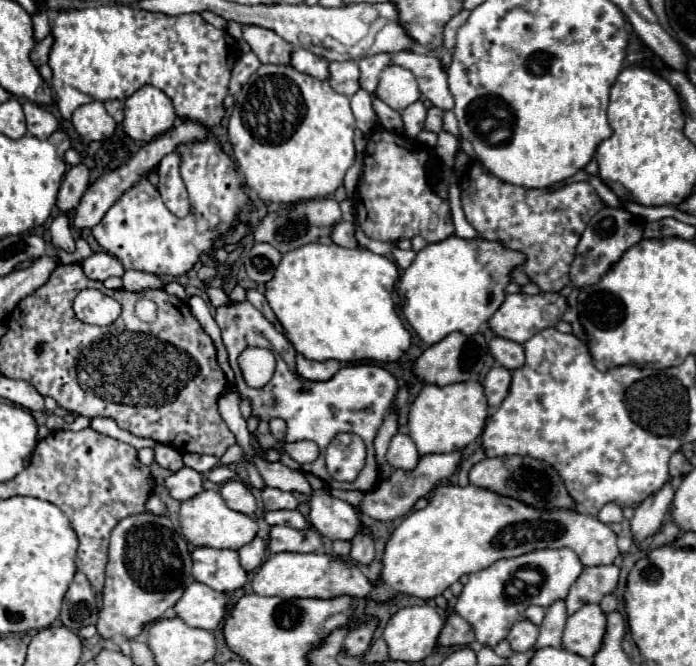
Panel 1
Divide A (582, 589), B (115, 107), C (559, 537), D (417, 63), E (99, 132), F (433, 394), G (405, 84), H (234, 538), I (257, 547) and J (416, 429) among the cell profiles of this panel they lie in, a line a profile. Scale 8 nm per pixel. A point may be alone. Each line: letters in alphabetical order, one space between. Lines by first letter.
A
B
C
D
E
F J
G
H
I

